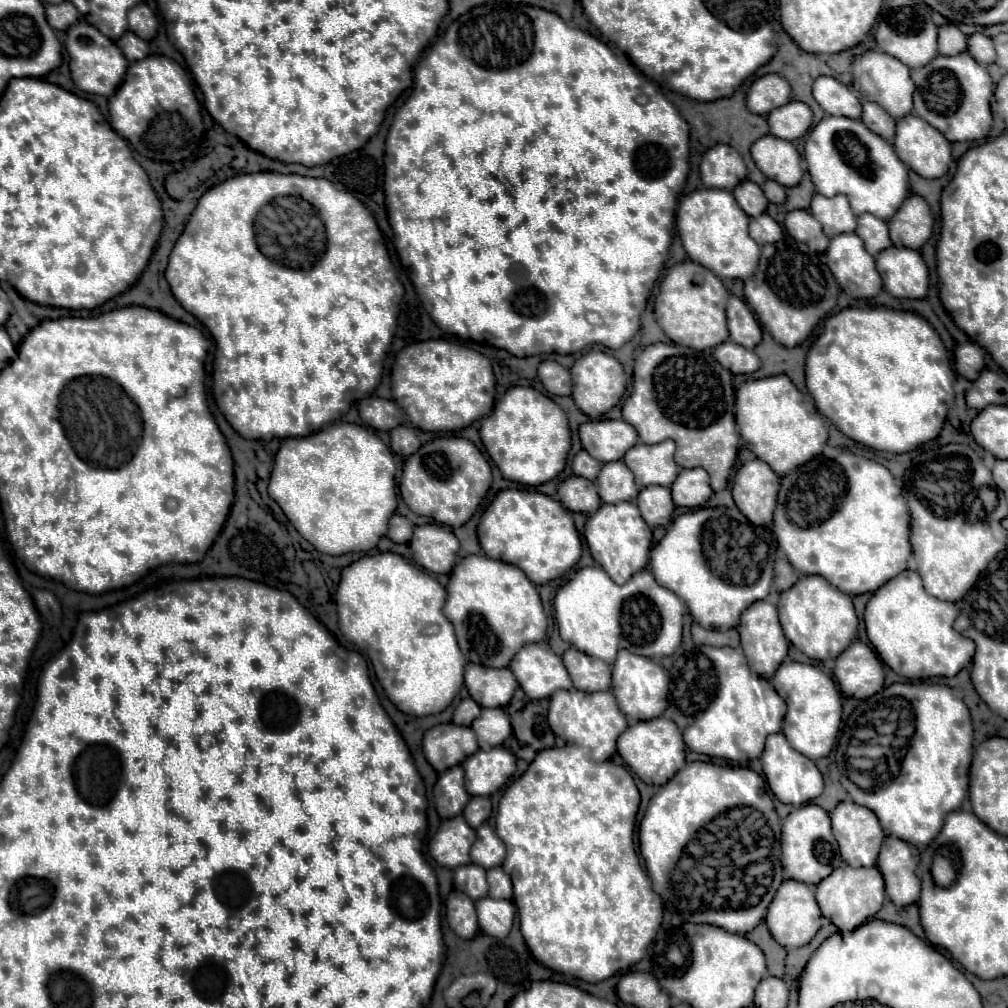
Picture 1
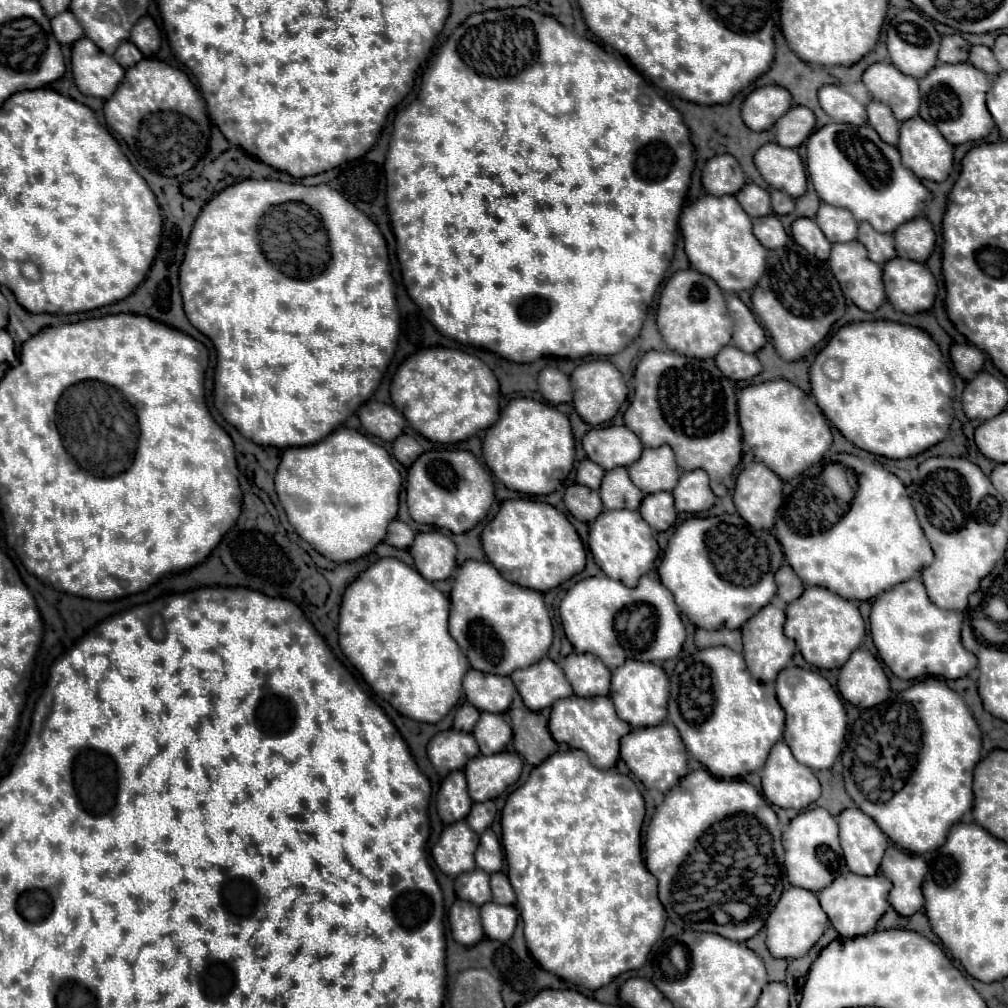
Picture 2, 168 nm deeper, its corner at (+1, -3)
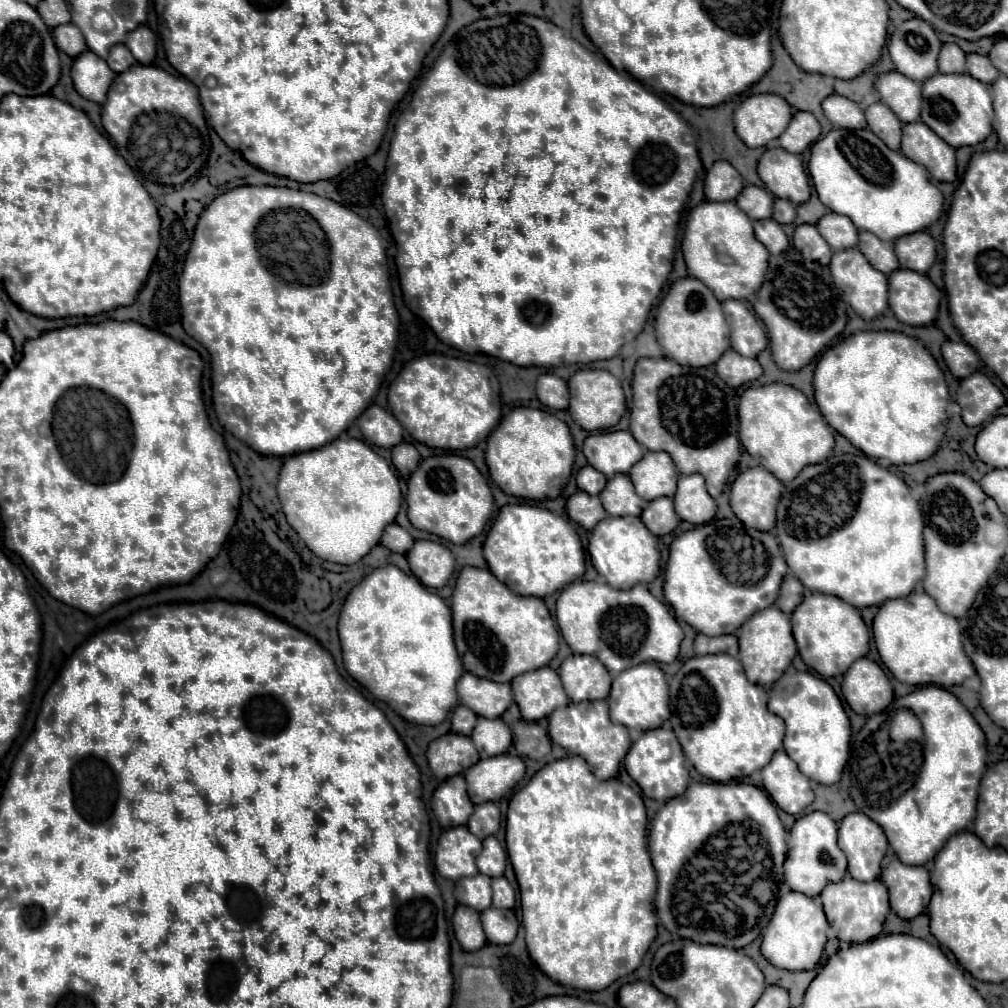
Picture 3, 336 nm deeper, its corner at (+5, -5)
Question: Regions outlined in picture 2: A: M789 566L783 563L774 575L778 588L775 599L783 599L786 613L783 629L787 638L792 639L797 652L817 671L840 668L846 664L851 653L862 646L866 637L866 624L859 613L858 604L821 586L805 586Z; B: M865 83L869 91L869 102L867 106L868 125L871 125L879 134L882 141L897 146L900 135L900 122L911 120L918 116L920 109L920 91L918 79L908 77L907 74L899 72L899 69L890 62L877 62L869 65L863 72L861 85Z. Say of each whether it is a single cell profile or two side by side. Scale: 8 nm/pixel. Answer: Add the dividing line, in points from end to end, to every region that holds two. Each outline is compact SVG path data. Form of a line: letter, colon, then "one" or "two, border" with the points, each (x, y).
A: two, border (805, 586), (798, 596), (784, 605)
B: two, border (869, 99), (878, 100), (886, 104), (899, 122)

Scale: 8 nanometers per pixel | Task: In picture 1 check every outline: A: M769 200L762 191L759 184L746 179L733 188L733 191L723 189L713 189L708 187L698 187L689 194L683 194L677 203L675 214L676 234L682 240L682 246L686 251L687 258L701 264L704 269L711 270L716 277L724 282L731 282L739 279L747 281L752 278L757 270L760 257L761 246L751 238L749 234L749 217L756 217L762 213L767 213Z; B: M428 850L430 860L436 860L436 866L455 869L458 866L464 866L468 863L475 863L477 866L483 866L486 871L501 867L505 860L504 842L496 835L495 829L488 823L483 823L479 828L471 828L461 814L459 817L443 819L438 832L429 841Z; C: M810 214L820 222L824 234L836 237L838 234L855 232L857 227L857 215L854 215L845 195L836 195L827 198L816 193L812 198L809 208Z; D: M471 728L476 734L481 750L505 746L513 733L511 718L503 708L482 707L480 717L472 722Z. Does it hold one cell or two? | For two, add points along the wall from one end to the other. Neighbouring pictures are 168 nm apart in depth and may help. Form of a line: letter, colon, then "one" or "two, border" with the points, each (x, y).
A: two, border (732, 192), (733, 198), (748, 217)
B: two, border (476, 829), (475, 839), (470, 846), (471, 862)
C: one
D: one

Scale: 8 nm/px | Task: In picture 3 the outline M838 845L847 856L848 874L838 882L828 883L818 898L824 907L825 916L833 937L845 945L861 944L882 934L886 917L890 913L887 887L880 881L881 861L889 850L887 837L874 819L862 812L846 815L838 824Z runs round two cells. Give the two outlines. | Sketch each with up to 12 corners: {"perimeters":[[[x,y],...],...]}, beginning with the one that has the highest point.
{"perimeters":[[[862,812],[838,824],[838,845],[852,879],[880,878],[889,846],[882,827]],[[846,874],[818,898],[841,944],[880,936],[890,913],[880,878]]]}

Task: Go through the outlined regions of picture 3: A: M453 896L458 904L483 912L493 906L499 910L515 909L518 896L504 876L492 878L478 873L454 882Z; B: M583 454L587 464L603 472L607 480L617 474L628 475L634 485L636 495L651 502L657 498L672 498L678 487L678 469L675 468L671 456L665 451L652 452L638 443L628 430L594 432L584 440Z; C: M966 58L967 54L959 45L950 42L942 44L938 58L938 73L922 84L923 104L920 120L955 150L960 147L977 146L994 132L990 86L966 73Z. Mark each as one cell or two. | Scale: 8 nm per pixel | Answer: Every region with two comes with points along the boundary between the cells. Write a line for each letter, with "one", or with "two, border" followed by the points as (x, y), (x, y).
A: two, border (492, 878), (492, 892), (492, 905)
B: two, border (646, 450), (643, 456), (627, 472), (628, 474)
C: two, border (938, 73), (952, 73), (965, 73)

